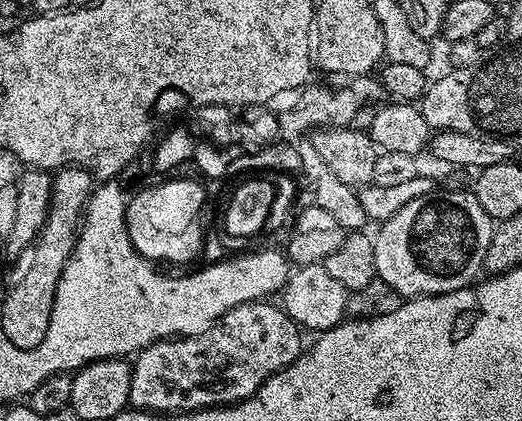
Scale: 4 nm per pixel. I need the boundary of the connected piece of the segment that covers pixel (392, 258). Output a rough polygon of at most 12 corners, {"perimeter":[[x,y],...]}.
{"perimeter":[[467,189],[379,223],[376,277],[404,300],[471,286],[494,219]]}

